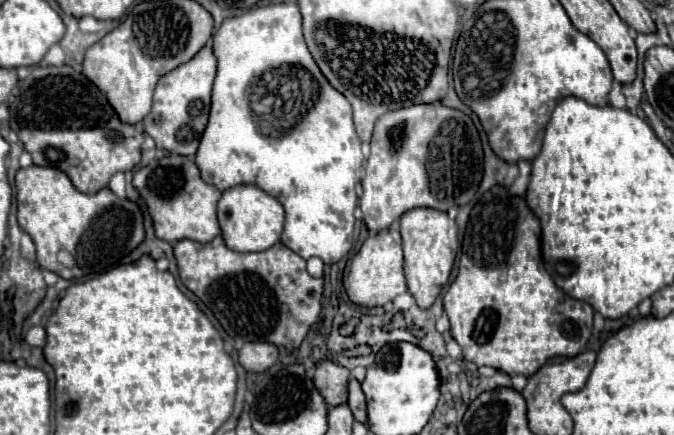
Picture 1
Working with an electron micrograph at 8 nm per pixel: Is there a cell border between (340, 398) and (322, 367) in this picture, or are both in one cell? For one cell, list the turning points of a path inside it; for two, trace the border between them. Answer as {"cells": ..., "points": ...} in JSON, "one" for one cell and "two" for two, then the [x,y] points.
{"cells":"one","points":[[331,381],[329,367]]}

